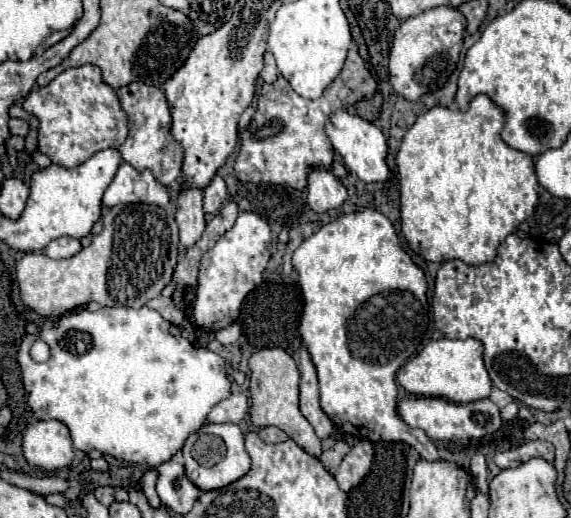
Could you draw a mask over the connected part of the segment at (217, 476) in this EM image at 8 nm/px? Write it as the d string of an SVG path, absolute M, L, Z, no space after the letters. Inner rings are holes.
M215 424L215 458L213 458L213 464L205 466L205 464L201 464L201 460L195 458L195 454L193 454L195 440L197 440L197 436L187 440L187 444L183 448L183 458L185 458L185 472L193 480L193 484L197 484L199 490L217 490L217 488L229 486L231 482L239 480L241 476L245 476L249 472L251 458L245 450L245 436L237 424Z

